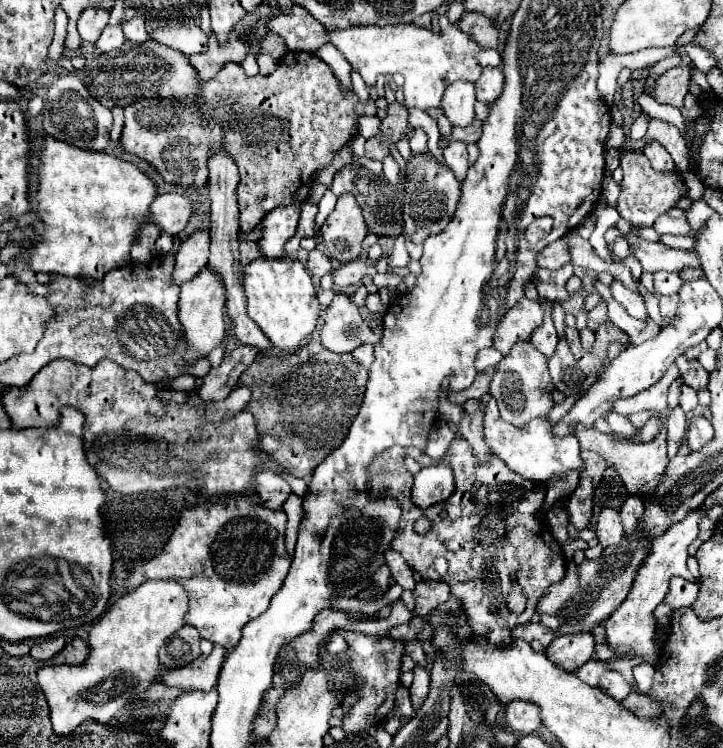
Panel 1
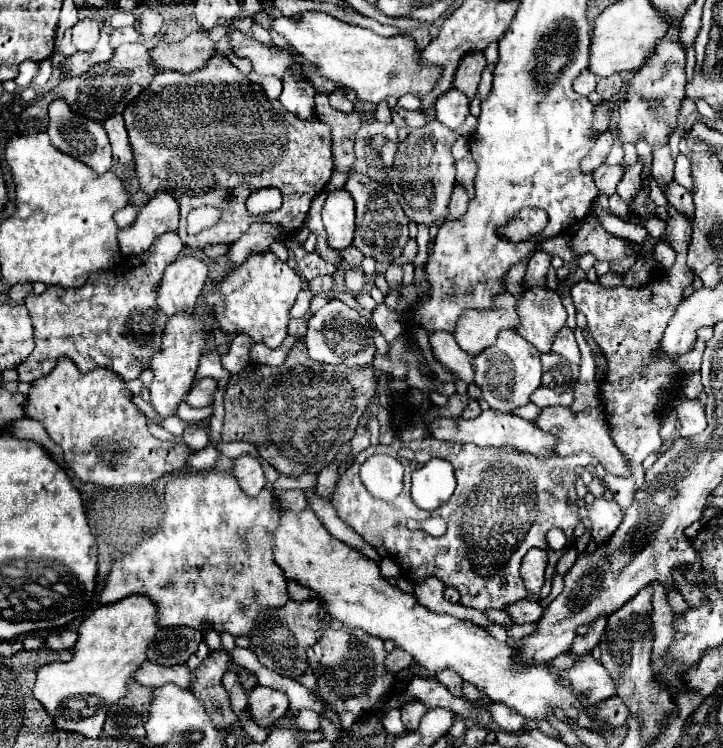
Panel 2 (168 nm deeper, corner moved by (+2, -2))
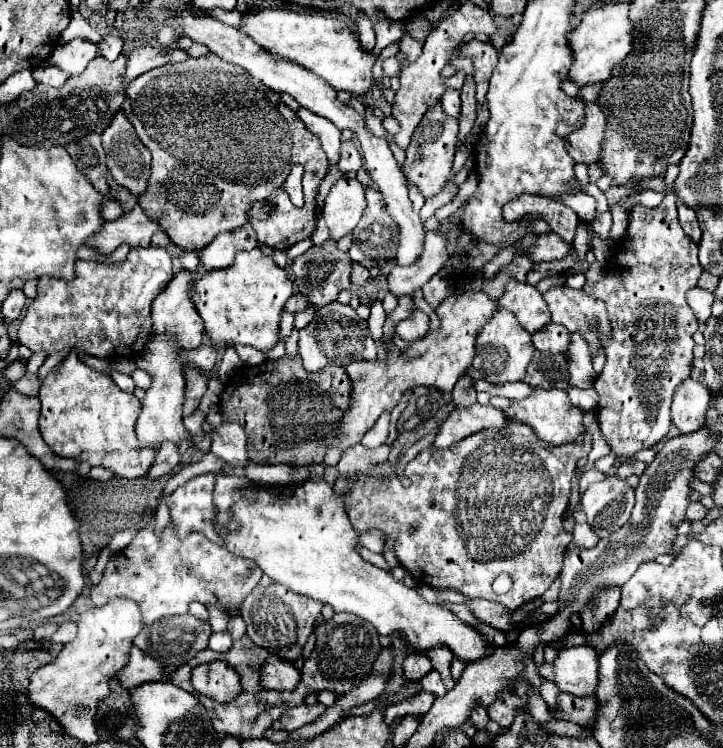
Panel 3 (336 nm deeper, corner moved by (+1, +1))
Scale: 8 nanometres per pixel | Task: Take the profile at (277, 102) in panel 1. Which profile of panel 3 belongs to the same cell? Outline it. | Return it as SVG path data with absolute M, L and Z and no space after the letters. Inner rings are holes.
M208 53L200 59L186 59L182 63L172 63L142 73L142 77L126 85L122 111L132 121L138 137L152 153L152 175L148 191L138 197L138 203L148 213L148 217L160 223L164 231L166 221L170 231L178 231L180 237L170 239L174 245L182 243L182 247L204 249L218 233L236 231L248 223L250 219L246 211L256 201L274 205L274 211L266 221L252 221L258 243L284 251L314 233L316 193L328 171L326 153L322 151L318 137L304 127L300 117L286 103L282 103L276 91L262 85L258 79L240 81L236 65L224 63L214 53ZM292 165L304 167L302 185L306 203L300 209L290 203L284 191L284 181Z

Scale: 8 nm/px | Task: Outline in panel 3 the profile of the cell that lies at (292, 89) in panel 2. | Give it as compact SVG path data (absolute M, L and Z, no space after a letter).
M300 107L296 113L304 121L304 125L320 137L320 145L326 151L328 161L332 165L336 165L338 159L340 159L340 129L334 123L330 123L328 119L320 117L320 115L314 115L304 107Z

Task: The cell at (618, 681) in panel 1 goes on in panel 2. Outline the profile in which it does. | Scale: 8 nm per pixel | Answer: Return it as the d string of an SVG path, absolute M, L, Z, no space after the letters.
M585 654L585 658L581 658L573 668L565 670L563 674L569 680L571 688L585 694L591 704L597 704L617 694L613 678L599 662L591 658L591 654Z

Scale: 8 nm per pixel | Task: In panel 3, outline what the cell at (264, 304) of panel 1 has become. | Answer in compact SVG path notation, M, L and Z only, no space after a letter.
M260 249L236 253L234 265L192 281L192 303L204 319L206 333L216 345L250 345L268 351L278 343L278 323L284 303L294 293L286 271Z

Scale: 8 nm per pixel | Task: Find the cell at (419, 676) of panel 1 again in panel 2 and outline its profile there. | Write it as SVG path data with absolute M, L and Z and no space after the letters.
M409 700L407 704L403 704L401 716L403 716L403 724L405 724L407 732L419 728L419 722L421 722L425 712L427 712L427 708L419 700Z

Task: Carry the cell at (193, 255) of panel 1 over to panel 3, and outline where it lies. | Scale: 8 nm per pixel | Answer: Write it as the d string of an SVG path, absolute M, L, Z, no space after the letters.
M188 271L178 273L166 287L162 295L158 295L152 303L152 333L158 337L174 337L178 341L180 349L196 349L202 345L202 319L198 317L198 311L194 309L194 303L190 301L190 281L192 275Z

